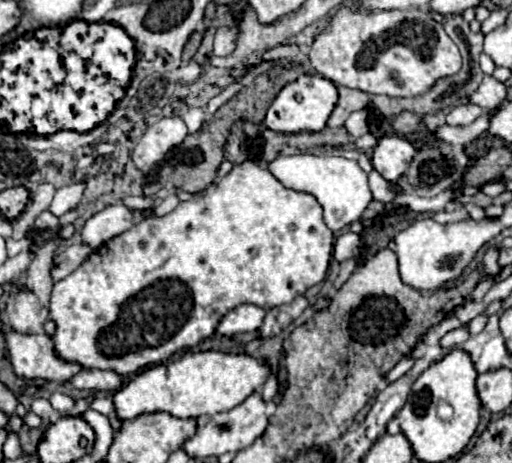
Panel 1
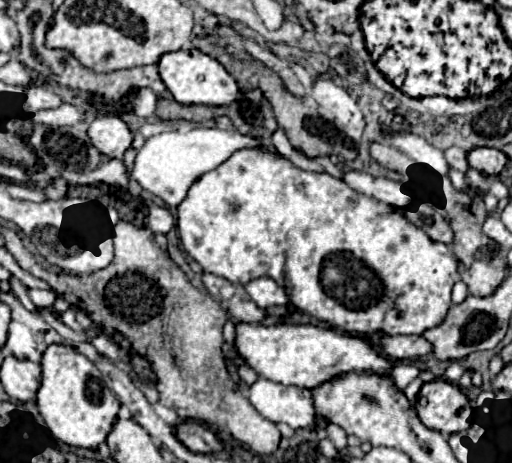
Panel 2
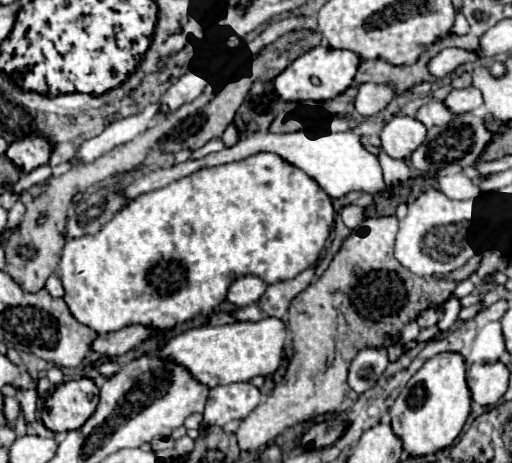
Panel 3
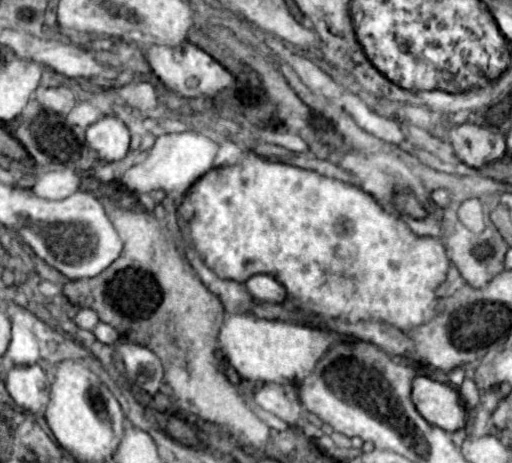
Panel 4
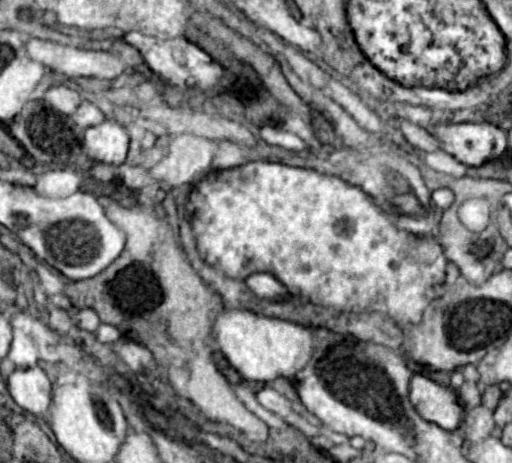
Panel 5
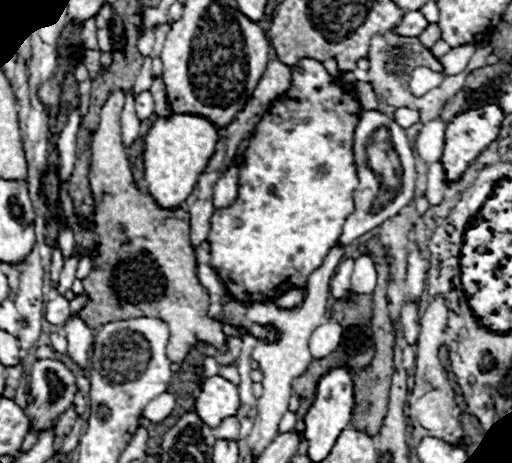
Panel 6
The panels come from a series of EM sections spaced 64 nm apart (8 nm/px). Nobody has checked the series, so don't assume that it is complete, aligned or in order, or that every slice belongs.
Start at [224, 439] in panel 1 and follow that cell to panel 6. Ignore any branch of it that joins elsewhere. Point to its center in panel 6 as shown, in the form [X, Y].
[143, 104]

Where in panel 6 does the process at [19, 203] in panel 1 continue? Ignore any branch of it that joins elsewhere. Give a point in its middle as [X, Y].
[466, 135]

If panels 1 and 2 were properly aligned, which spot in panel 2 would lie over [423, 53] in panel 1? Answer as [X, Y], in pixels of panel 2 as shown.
[77, 34]

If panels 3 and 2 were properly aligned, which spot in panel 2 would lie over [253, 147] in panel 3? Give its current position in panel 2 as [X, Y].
[258, 147]

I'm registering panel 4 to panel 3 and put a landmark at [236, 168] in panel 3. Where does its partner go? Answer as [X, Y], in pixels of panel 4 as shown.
[275, 168]

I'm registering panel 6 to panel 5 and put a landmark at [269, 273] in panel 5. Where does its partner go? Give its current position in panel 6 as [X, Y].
[235, 193]

